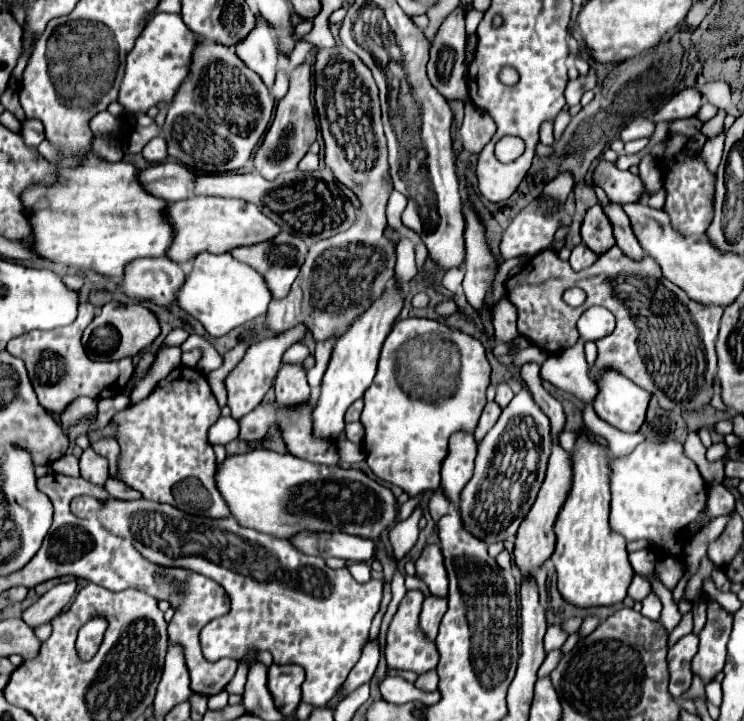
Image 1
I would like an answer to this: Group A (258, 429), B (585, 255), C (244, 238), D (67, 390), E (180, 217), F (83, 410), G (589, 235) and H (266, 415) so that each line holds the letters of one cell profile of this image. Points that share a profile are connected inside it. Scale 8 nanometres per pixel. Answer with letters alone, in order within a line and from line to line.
A H
B
C E
D
F
G

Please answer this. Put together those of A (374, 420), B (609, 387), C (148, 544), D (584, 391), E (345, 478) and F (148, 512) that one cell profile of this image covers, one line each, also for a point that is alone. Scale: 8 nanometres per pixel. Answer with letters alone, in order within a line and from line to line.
A
B
C F
D
E

